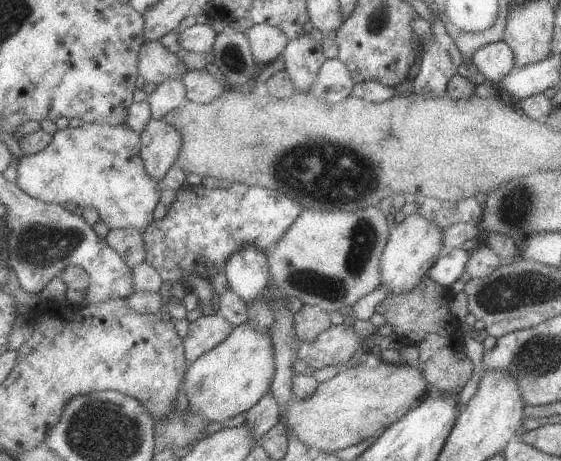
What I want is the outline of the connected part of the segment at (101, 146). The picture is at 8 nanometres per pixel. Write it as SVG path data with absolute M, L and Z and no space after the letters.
M84 123L76 128L67 127L54 134L53 142L45 150L16 158L16 183L27 194L47 204L64 206L67 202L75 202L81 208L97 208L103 222L111 229L135 227L143 231L154 221L155 208L161 200L165 186L151 178L147 172L146 162L142 157L142 146L142 134L137 134L126 123L121 126Z

